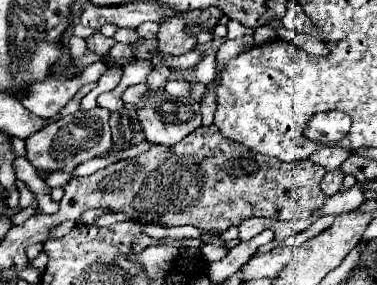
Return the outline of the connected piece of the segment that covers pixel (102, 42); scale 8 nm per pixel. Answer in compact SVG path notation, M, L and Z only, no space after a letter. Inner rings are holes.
M96 30L90 38L86 38L86 44L88 44L88 50L92 50L98 56L106 58L110 54L110 48L116 44L116 40L114 38L106 38L106 36L102 36L100 30Z

